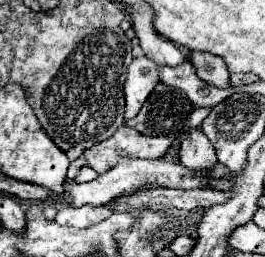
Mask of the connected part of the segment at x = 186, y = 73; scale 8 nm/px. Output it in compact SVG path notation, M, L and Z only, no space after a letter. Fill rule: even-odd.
M185 60L181 66L157 66L161 82L167 86L175 86L187 94L187 98L193 102L193 106L215 106L227 96L231 96L231 90L221 90L213 88L211 84L203 82L197 74L195 68L189 60Z

